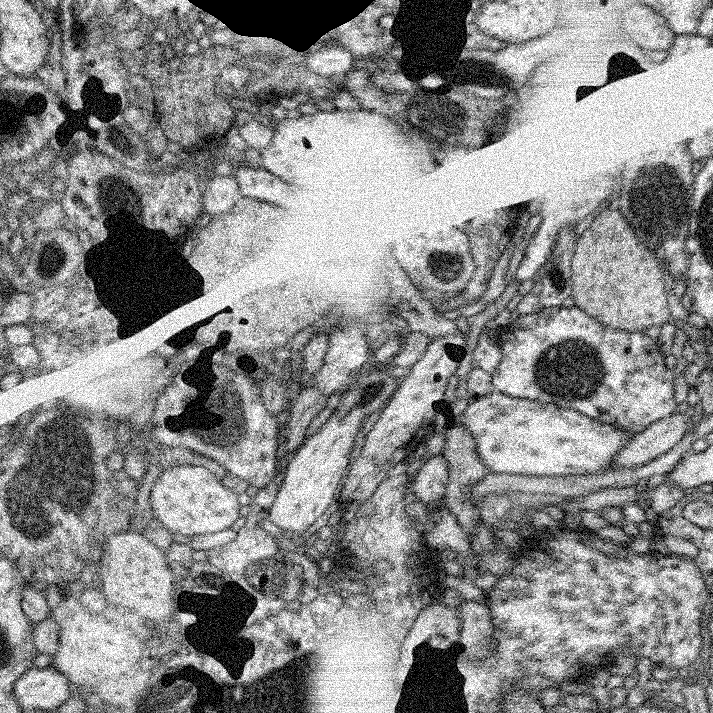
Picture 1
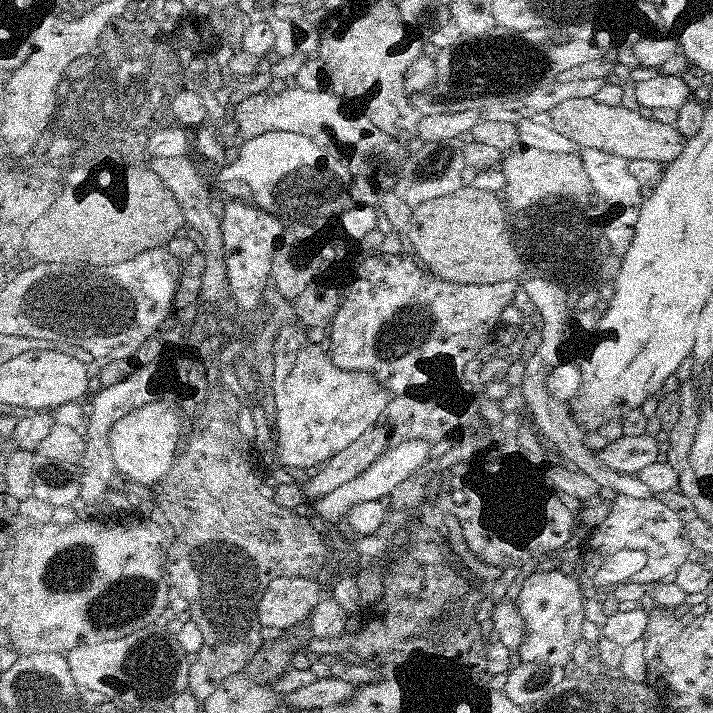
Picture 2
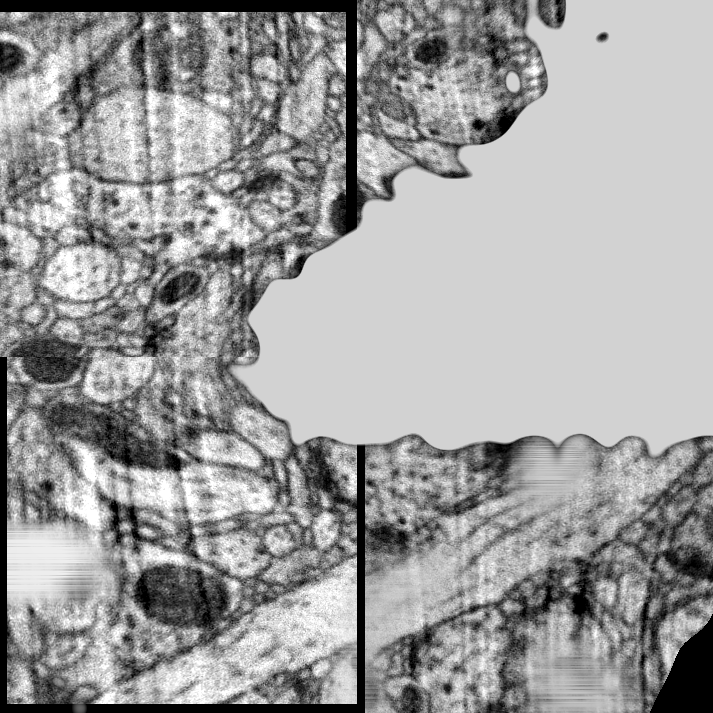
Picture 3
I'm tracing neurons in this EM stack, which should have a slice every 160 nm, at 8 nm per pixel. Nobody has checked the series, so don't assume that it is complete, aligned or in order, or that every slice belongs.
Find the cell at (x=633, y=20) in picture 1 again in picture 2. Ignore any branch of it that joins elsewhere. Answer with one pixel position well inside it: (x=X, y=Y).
(x=616, y=129)

